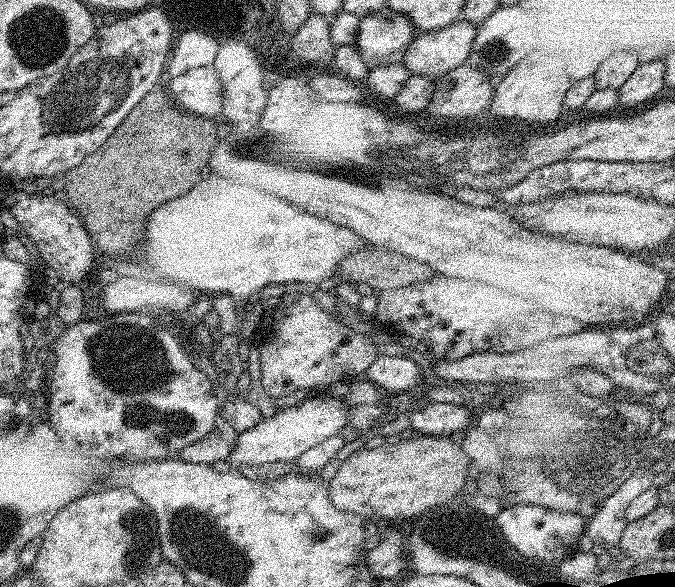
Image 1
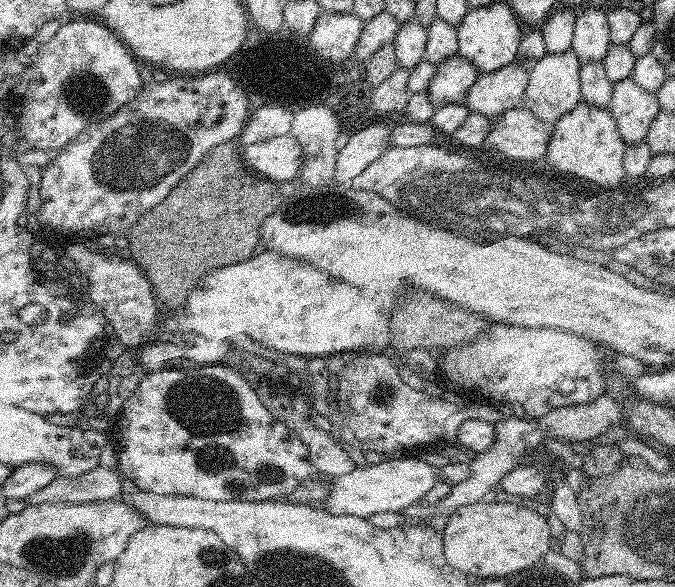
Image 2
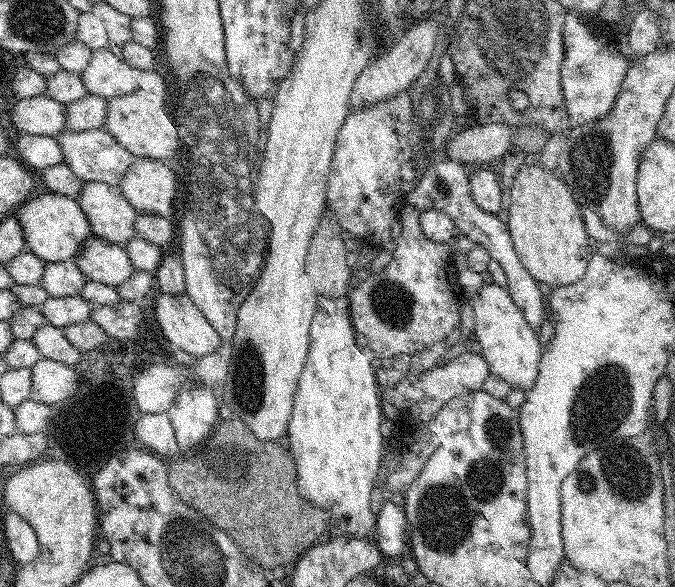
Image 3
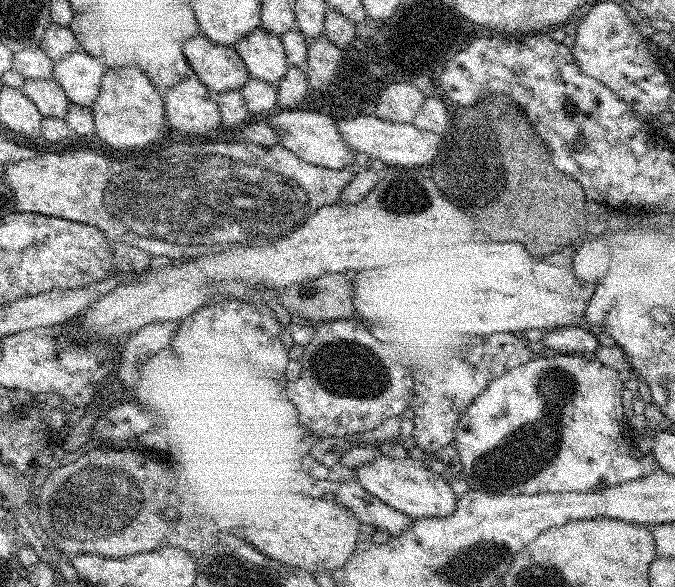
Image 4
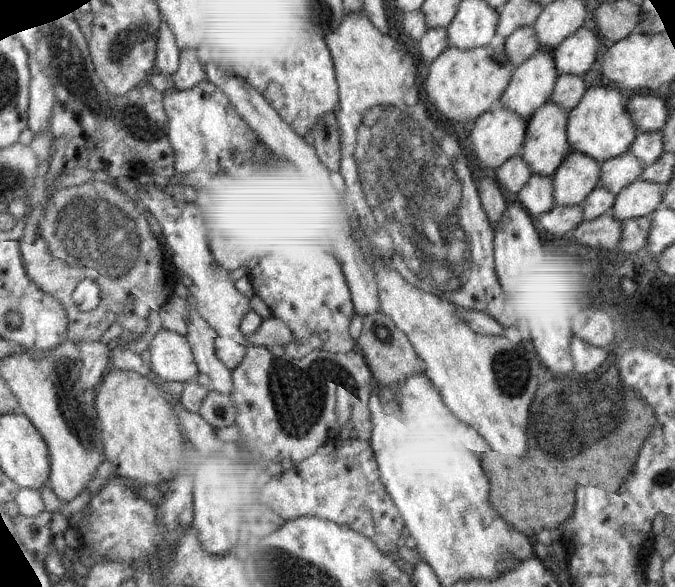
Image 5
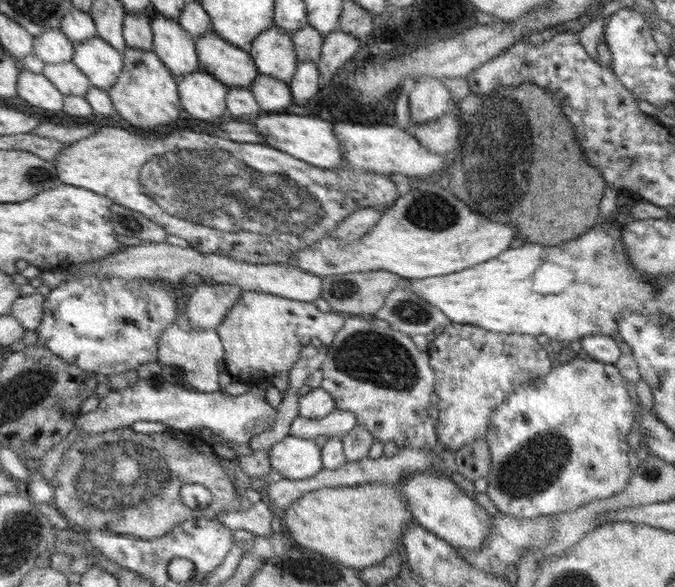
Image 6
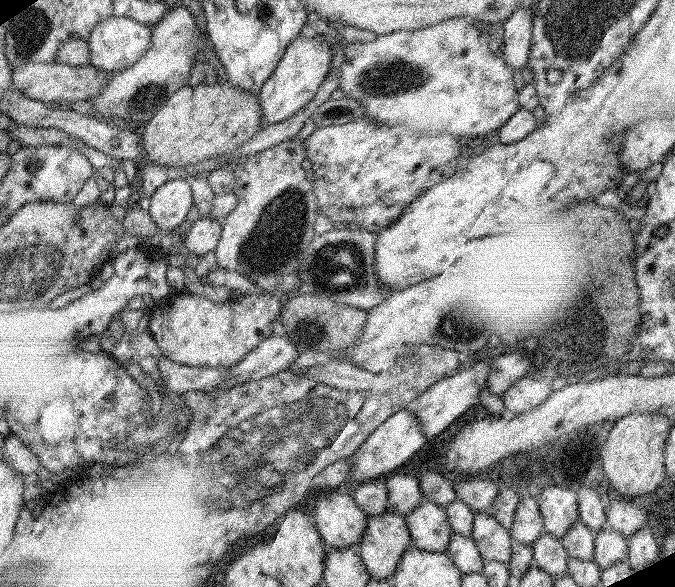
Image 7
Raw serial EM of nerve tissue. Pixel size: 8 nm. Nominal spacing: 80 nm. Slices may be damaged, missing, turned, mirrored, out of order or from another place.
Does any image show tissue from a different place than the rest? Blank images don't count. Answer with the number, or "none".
none

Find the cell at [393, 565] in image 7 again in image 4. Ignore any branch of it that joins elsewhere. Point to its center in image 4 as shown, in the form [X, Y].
[217, 66]

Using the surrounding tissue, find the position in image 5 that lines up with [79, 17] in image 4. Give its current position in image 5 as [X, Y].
[521, 0]

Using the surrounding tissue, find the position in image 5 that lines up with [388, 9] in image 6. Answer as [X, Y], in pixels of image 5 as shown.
[662, 256]

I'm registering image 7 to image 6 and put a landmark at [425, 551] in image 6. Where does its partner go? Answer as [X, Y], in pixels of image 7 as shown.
[246, 79]

